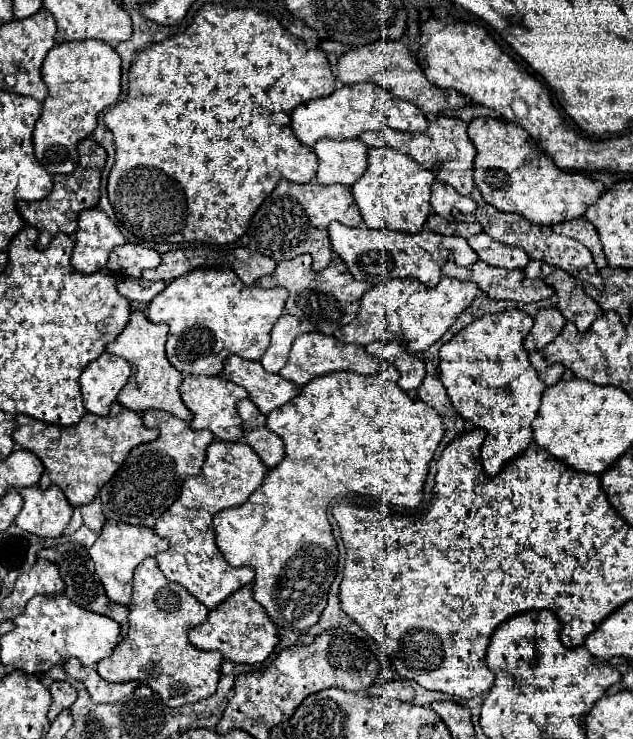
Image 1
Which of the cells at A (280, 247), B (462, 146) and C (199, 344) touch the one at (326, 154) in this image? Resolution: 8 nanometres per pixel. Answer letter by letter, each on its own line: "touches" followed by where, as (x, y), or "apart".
A: touches (332, 184)
B: touches (363, 141)
C: apart

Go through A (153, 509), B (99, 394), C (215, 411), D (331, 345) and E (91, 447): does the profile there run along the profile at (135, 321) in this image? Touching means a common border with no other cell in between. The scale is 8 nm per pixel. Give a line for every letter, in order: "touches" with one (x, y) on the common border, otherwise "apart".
A: touches (167, 411)
B: touches (130, 369)
C: touches (183, 401)
D: apart
E: touches (128, 407)

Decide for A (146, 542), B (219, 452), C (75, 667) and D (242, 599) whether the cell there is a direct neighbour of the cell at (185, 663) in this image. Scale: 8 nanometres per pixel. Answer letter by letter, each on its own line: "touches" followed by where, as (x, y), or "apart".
A: touches (132, 576)
B: touches (180, 585)
C: touches (113, 681)
D: touches (198, 647)

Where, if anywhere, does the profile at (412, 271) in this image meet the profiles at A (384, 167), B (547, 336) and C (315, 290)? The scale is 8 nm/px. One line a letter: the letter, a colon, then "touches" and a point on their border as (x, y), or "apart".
A: touches (392, 229)
B: apart
C: touches (349, 271)

